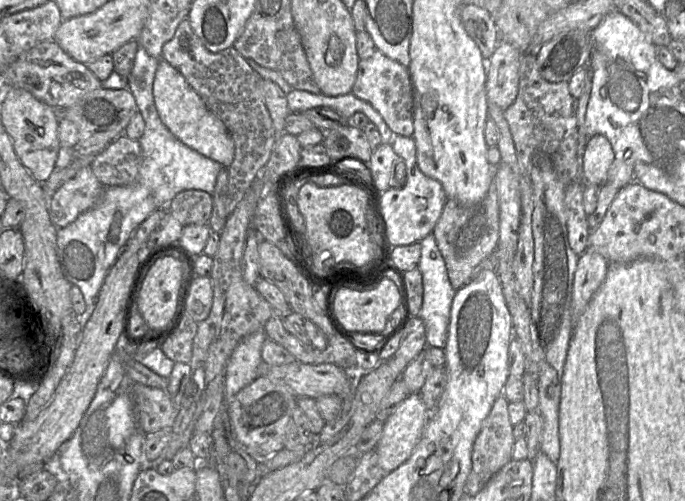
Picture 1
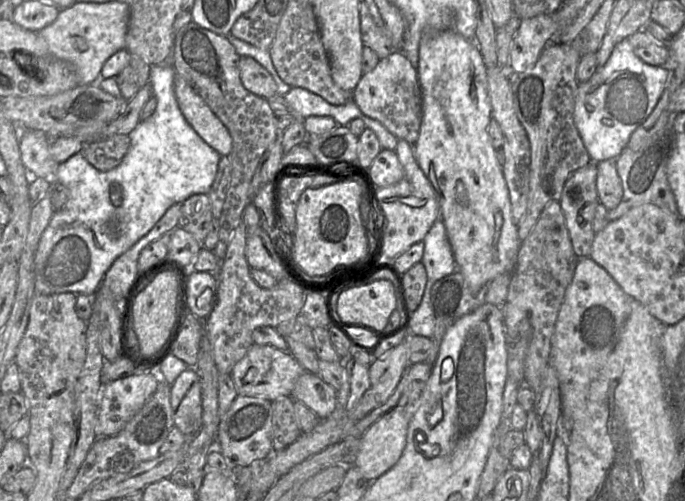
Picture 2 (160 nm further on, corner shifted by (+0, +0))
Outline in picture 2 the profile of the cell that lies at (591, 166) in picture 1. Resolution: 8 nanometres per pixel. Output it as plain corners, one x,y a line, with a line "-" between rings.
603,160
596,163
596,187
599,202
607,209
616,208
623,197
623,187
618,175
615,160

